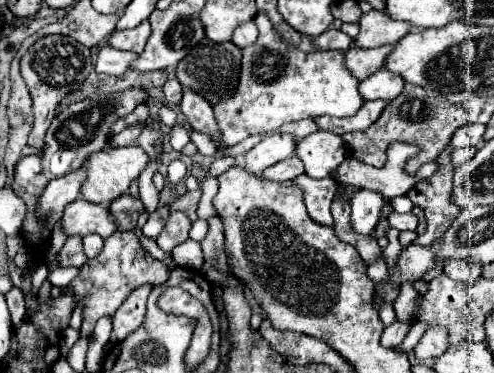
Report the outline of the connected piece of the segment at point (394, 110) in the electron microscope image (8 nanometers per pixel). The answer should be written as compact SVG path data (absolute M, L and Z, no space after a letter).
M405 84L401 96L397 96L395 100L391 100L387 104L387 108L383 110L383 114L379 116L379 120L375 124L371 124L367 130L361 130L361 132L343 134L343 140L349 146L347 148L349 156L353 156L369 166L383 168L387 162L389 144L393 144L393 142L417 144L421 148L421 152L405 162L405 172L415 174L421 164L435 160L447 146L445 144L445 102L441 100L441 104L439 104L439 100L441 98L437 98L435 90Z

